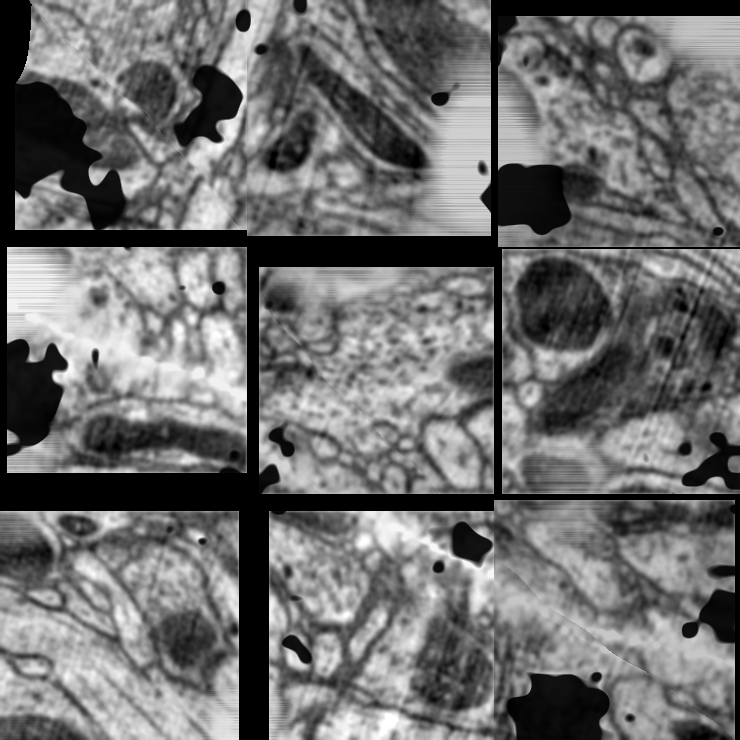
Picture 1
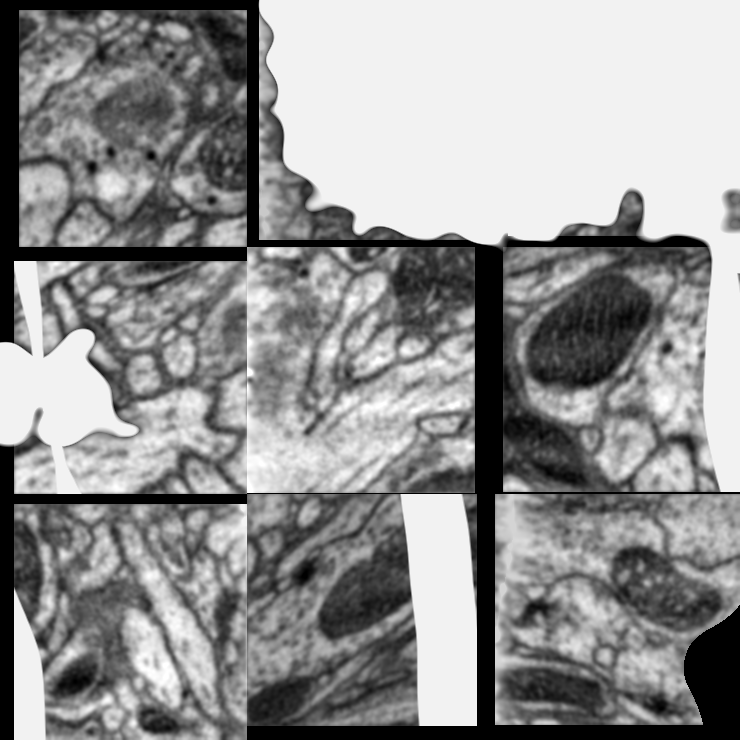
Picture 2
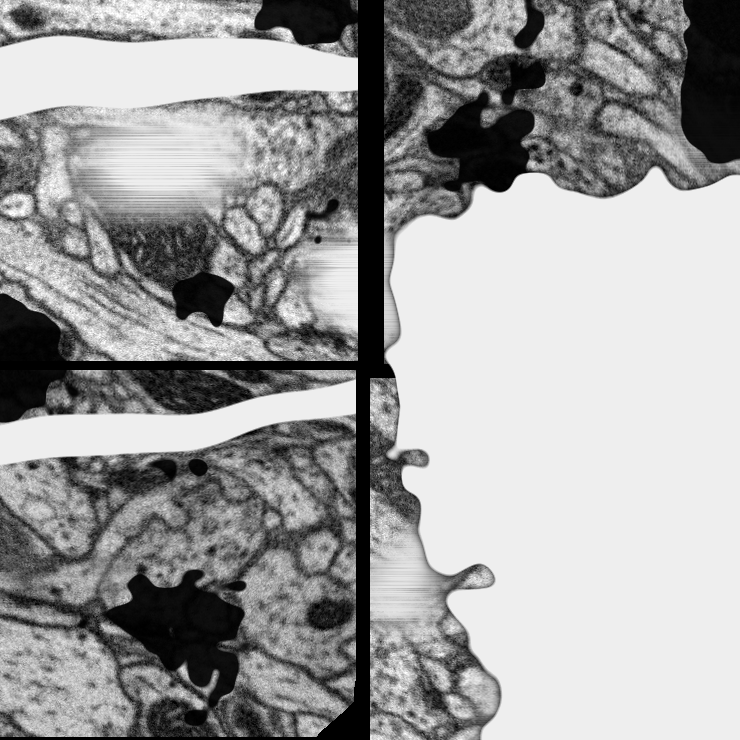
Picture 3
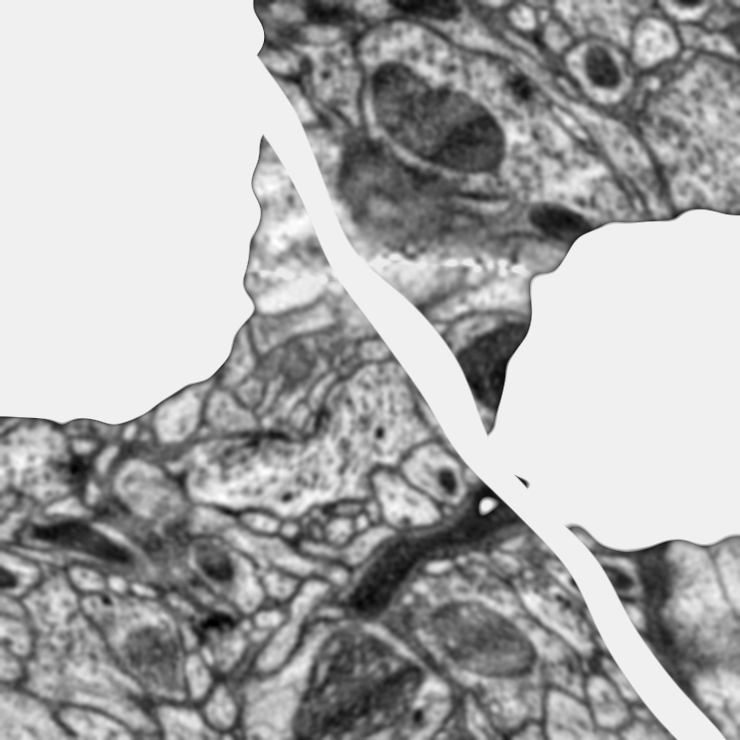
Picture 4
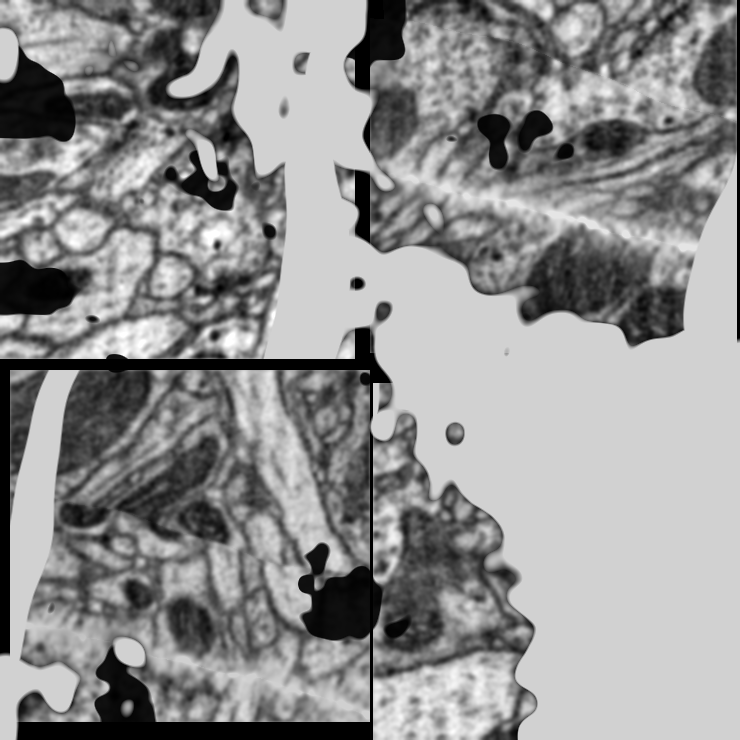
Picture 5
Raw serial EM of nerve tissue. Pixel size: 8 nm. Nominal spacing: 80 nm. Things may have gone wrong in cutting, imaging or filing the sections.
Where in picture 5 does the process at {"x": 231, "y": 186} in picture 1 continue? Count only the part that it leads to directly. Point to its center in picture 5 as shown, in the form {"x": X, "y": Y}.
{"x": 249, "y": 567}

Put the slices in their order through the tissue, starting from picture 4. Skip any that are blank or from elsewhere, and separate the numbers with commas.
4, 2, 1, 5, 3

